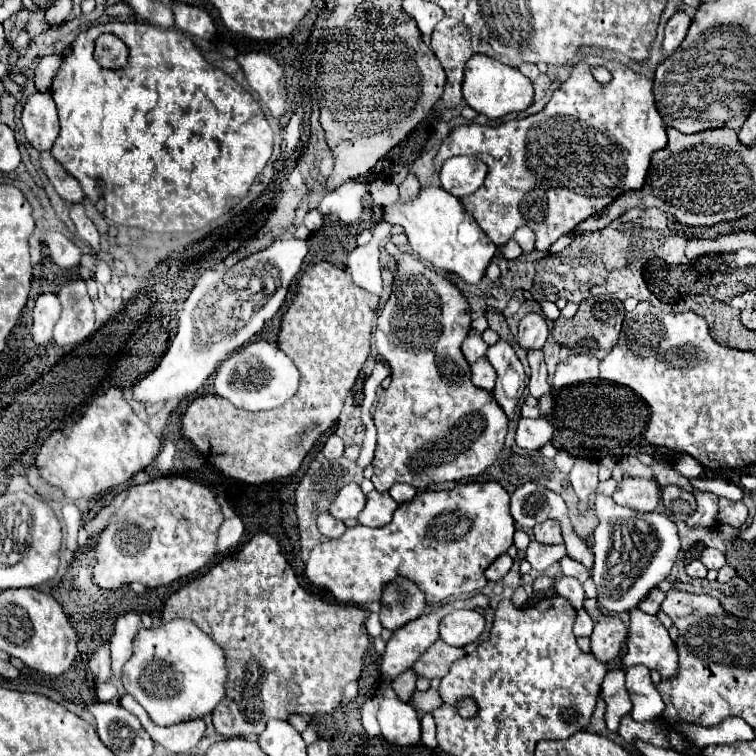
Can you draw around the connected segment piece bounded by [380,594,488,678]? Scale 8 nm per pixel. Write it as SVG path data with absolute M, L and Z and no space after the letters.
M476 594L476 596L472 596L472 598L468 598L468 600L462 600L462 602L448 602L446 606L442 606L442 608L430 612L430 614L424 614L424 616L420 616L420 618L408 622L408 624L404 624L402 628L398 628L398 630L392 634L392 638L388 640L386 652L384 652L384 656L382 656L382 666L380 666L380 668L382 668L384 678L394 678L394 676L402 674L404 670L408 670L408 668L438 640L438 626L440 626L440 620L442 620L448 612L452 612L452 610L456 610L456 608L478 608L478 606L484 608L486 604L488 604L488 598L486 598L484 594Z

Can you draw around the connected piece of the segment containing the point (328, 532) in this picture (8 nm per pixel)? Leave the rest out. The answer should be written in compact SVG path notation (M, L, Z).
M324 512L318 516L318 530L326 536L326 538L340 538L346 530L346 524L342 520L336 520L332 514Z

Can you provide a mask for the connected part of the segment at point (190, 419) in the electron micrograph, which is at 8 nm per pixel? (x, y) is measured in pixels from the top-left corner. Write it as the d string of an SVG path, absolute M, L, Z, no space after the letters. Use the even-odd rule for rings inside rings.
M327 261L308 266L298 284L298 294L282 318L282 330L278 336L278 346L300 370L300 388L294 398L268 412L246 412L220 396L208 394L196 398L182 416L182 434L196 446L196 450L206 454L208 462L212 462L222 474L248 484L262 484L280 476L290 476L300 468L318 436L332 428L338 420L344 398L354 386L362 364L370 356L370 334L378 318L378 296L356 286L346 270Z

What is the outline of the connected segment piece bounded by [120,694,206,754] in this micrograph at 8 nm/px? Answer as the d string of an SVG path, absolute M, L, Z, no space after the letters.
M126 694L120 704L132 712L144 726L144 730L150 734L150 738L156 742L156 744L162 744L166 750L174 752L174 754L184 754L184 752L190 752L198 742L200 738L204 736L206 732L206 724L204 720L192 720L192 722L182 722L182 724L176 724L176 726L156 726L150 716L142 710L142 706L130 696Z

